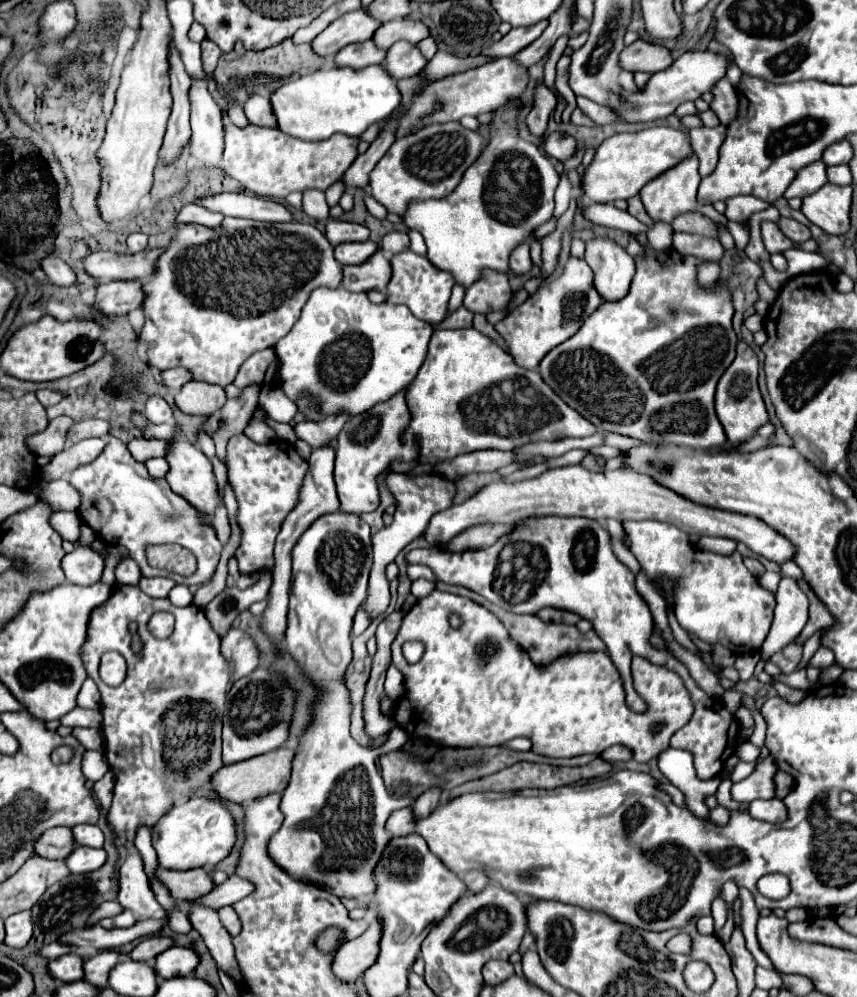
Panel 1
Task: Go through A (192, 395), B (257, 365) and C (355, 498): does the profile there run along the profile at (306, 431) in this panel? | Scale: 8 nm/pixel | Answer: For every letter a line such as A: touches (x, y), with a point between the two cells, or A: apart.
A: apart
B: apart
C: touches (344, 424)

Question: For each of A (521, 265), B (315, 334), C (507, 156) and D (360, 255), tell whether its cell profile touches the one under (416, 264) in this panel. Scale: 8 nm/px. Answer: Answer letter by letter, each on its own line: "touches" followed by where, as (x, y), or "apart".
A: apart
B: touches (410, 311)
C: touches (441, 268)
D: apart

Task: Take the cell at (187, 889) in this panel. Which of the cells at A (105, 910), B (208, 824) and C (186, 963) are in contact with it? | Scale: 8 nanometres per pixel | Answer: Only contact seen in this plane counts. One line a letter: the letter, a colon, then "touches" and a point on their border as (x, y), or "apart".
A: apart
B: touches (185, 869)
C: apart

